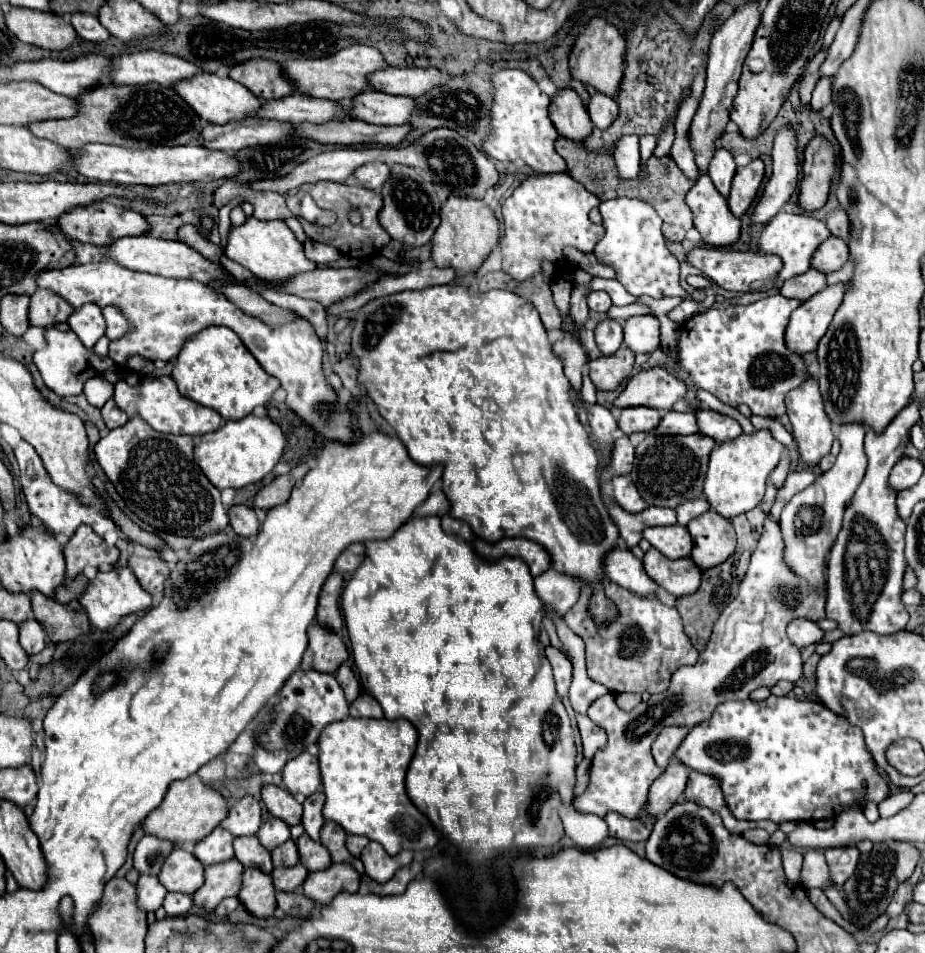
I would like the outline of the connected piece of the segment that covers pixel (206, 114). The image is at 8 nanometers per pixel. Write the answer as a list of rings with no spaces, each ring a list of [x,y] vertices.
[[[206,73],[206,75],[198,75],[196,79],[186,79],[184,83],[176,83],[174,91],[184,97],[184,101],[208,123],[216,123],[216,125],[226,125],[232,121],[244,121],[250,117],[256,117],[258,111],[262,109],[262,101],[252,95],[246,87],[240,87],[240,83],[234,83],[234,79],[226,77],[220,79],[214,73]]]

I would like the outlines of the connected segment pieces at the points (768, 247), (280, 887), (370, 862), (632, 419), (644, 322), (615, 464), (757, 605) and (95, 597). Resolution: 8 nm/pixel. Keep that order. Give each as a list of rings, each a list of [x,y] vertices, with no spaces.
[[[780,211],[776,217],[770,219],[766,229],[762,231],[762,237],[760,237],[760,243],[758,243],[758,251],[774,253],[774,255],[782,257],[784,267],[780,271],[780,283],[784,283],[786,279],[802,275],[802,273],[806,273],[810,269],[810,259],[812,259],[814,251],[830,235],[832,233],[830,233],[830,229],[826,227],[826,223],[822,219],[814,219],[808,213],[786,213],[786,211]]]
[[[296,865],[296,867],[276,867],[272,871],[272,881],[274,881],[276,891],[292,893],[292,891],[296,891],[302,885],[306,875],[308,875],[308,871],[302,865]]]
[[[376,841],[368,843],[368,847],[362,851],[362,863],[364,863],[366,875],[376,879],[378,883],[392,879],[392,875],[400,867],[412,863],[412,857],[414,857],[414,851],[400,851],[398,855],[388,855],[384,847]]]
[[[628,407],[628,409],[620,411],[618,427],[626,435],[632,435],[632,433],[638,433],[638,431],[648,433],[648,431],[656,429],[660,417],[662,417],[662,413],[656,411],[656,409],[650,409],[650,407]]]
[[[652,315],[630,317],[624,323],[624,343],[634,353],[652,353],[660,347],[660,321]]]
[[[626,435],[618,437],[614,441],[610,455],[610,469],[614,471],[614,475],[628,475],[632,471],[632,461],[634,461],[634,447],[630,439]]]
[[[768,515],[766,523],[764,523],[764,533],[762,539],[756,547],[756,551],[752,553],[750,559],[750,567],[746,577],[740,583],[740,591],[734,597],[734,601],[722,611],[722,615],[718,617],[716,625],[714,625],[714,633],[708,641],[706,651],[700,655],[698,663],[692,667],[680,667],[674,671],[672,681],[668,691],[660,693],[660,695],[652,695],[648,701],[642,701],[636,709],[632,711],[620,711],[614,703],[614,695],[608,693],[600,699],[596,699],[590,709],[588,709],[588,717],[600,725],[606,733],[608,733],[608,743],[604,747],[604,751],[598,751],[596,757],[592,759],[592,771],[590,771],[590,785],[588,789],[574,799],[574,807],[580,813],[594,813],[598,817],[606,817],[606,813],[616,811],[627,818],[636,818],[646,807],[648,803],[648,791],[652,781],[662,773],[662,769],[654,763],[654,757],[650,753],[650,747],[654,743],[654,739],[658,737],[658,733],[668,727],[668,725],[684,725],[684,727],[696,727],[698,723],[706,721],[712,717],[714,709],[718,707],[718,703],[730,701],[730,699],[746,699],[754,689],[758,687],[774,687],[782,675],[788,681],[798,681],[802,675],[802,661],[800,661],[800,651],[798,647],[794,647],[788,637],[786,637],[786,625],[788,621],[802,617],[802,619],[820,619],[824,617],[824,595],[812,595],[812,591],[808,591],[808,585],[802,579],[796,579],[796,575],[792,575],[792,571],[788,571],[788,567],[784,567],[782,561],[782,535],[780,535],[780,525],[774,523]]]
[[[122,567],[122,569],[112,569],[112,571],[98,571],[96,579],[90,581],[86,595],[80,597],[82,607],[88,613],[90,623],[100,629],[100,631],[112,631],[124,617],[150,609],[152,607],[152,595],[140,587],[136,575],[132,573],[130,567]]]

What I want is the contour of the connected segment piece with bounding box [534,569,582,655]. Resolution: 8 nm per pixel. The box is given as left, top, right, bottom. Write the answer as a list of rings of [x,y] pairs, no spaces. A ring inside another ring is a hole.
[[[554,569],[544,571],[540,577],[534,577],[536,595],[540,597],[540,601],[544,605],[542,627],[548,631],[551,645],[560,649],[565,655],[567,653],[564,651],[556,632],[556,621],[552,621],[554,617],[550,617],[550,615],[562,617],[578,601],[580,587],[582,587],[582,583],[578,579],[564,575],[564,573],[558,573]]]

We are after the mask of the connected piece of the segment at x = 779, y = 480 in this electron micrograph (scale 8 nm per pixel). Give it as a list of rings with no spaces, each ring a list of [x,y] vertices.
[[[784,455],[782,459],[780,459],[780,463],[778,463],[778,467],[772,471],[772,481],[774,481],[774,485],[776,487],[782,487],[784,485],[784,479],[786,479],[786,475],[788,475],[788,465],[790,465],[790,459]]]

